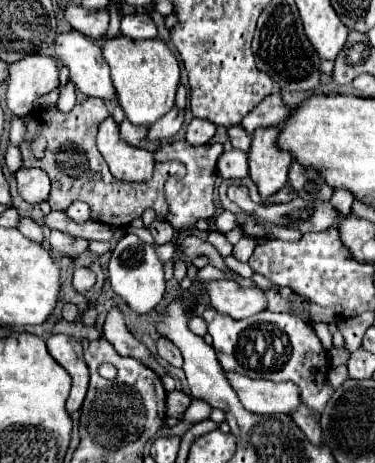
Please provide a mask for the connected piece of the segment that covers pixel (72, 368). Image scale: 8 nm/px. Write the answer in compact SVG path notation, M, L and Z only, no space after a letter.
M53 334L47 340L47 350L73 378L73 388L67 398L67 410L73 414L75 410L81 408L87 394L87 386L89 386L89 368L83 360L81 342L73 336Z

